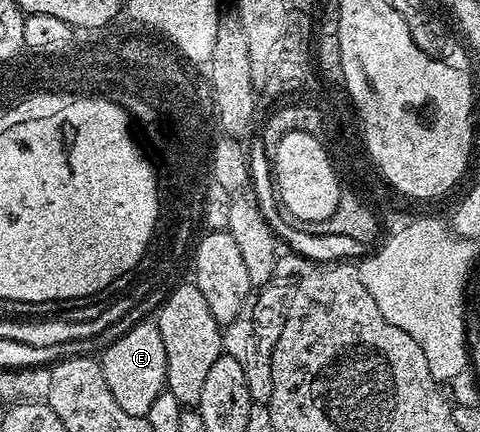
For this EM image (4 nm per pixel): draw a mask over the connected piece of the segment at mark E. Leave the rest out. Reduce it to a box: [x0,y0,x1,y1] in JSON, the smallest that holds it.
[100,322,168,416]

